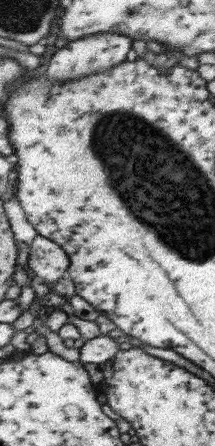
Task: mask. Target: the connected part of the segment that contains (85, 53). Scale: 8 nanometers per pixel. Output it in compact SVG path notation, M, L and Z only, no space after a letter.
M107 32L89 35L77 41L69 41L63 48L53 54L46 71L47 77L53 81L71 81L93 74L103 74L112 68L117 68L127 59L133 47L133 39L126 35Z

